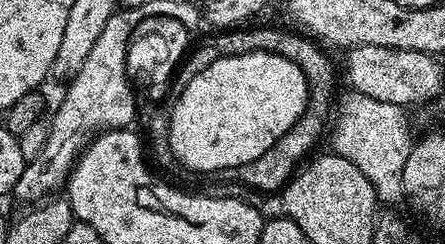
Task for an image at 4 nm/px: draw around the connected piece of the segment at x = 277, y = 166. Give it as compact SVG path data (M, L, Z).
M270 25L270 45L274 47L274 53L280 54L289 61L296 63L305 71L310 95L304 115L297 120L297 123L276 144L268 147L268 151L264 151L264 155L260 155L259 159L252 159L252 163L241 164L240 167L222 169L218 174L221 180L240 181L250 189L256 188L262 193L275 192L274 194L277 194L285 189L286 184L298 172L303 162L315 152L315 150L313 151L314 144L321 139L322 132L324 132L323 137L327 132L328 126L332 121L332 110L336 105L336 97L335 101L333 97L336 87L336 71L333 63L320 49L322 47L311 38L303 34L300 35L281 29L281 27Z

